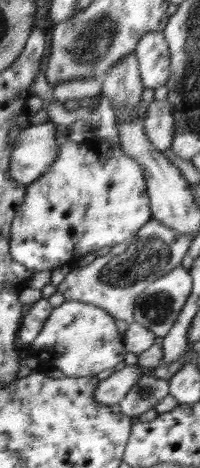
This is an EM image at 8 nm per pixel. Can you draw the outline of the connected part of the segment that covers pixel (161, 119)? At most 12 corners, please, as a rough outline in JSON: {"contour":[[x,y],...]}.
{"contour":[[166,100],[152,103],[143,125],[152,148],[171,148],[175,124]]}

